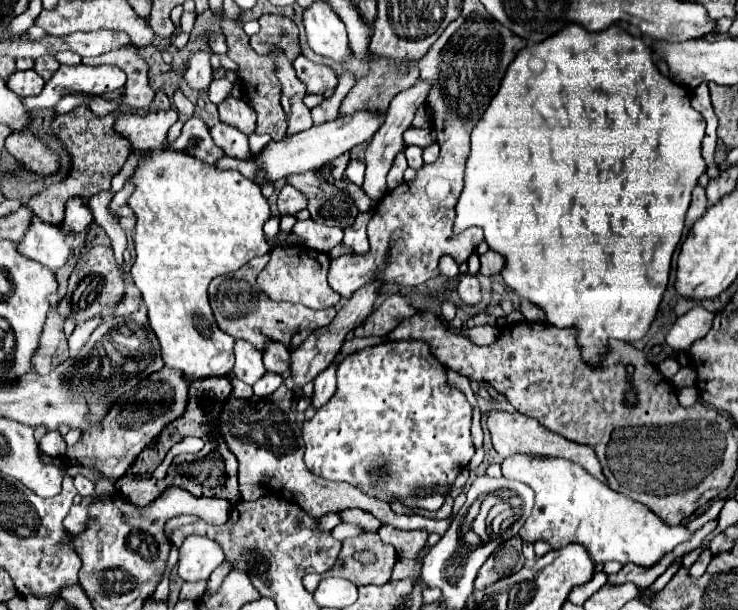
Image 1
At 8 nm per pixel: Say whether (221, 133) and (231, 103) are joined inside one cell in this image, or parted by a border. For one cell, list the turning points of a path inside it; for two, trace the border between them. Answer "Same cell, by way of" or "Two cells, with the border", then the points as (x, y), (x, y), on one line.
Two cells, with the border (220, 122), (223, 122), (224, 124), (229, 124), (231, 127), (237, 128), (240, 132), (243, 132), (248, 137)

